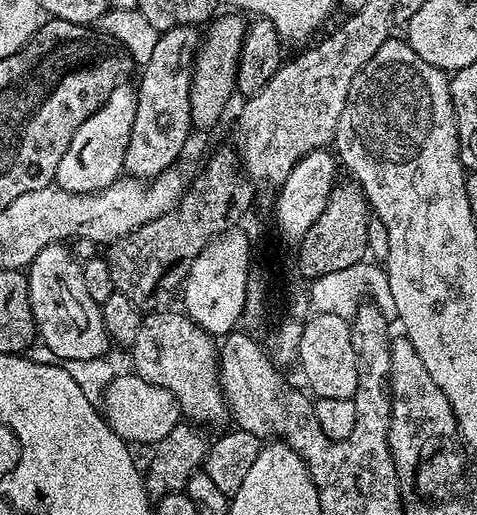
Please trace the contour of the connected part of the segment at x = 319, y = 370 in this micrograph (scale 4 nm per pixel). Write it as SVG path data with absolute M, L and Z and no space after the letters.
M315 313L311 320L303 323L303 332L297 352L297 364L303 370L307 378L310 394L315 399L325 397L341 397L342 399L354 399L357 393L357 357L353 353L353 341L351 340L351 324L340 315L333 313Z

